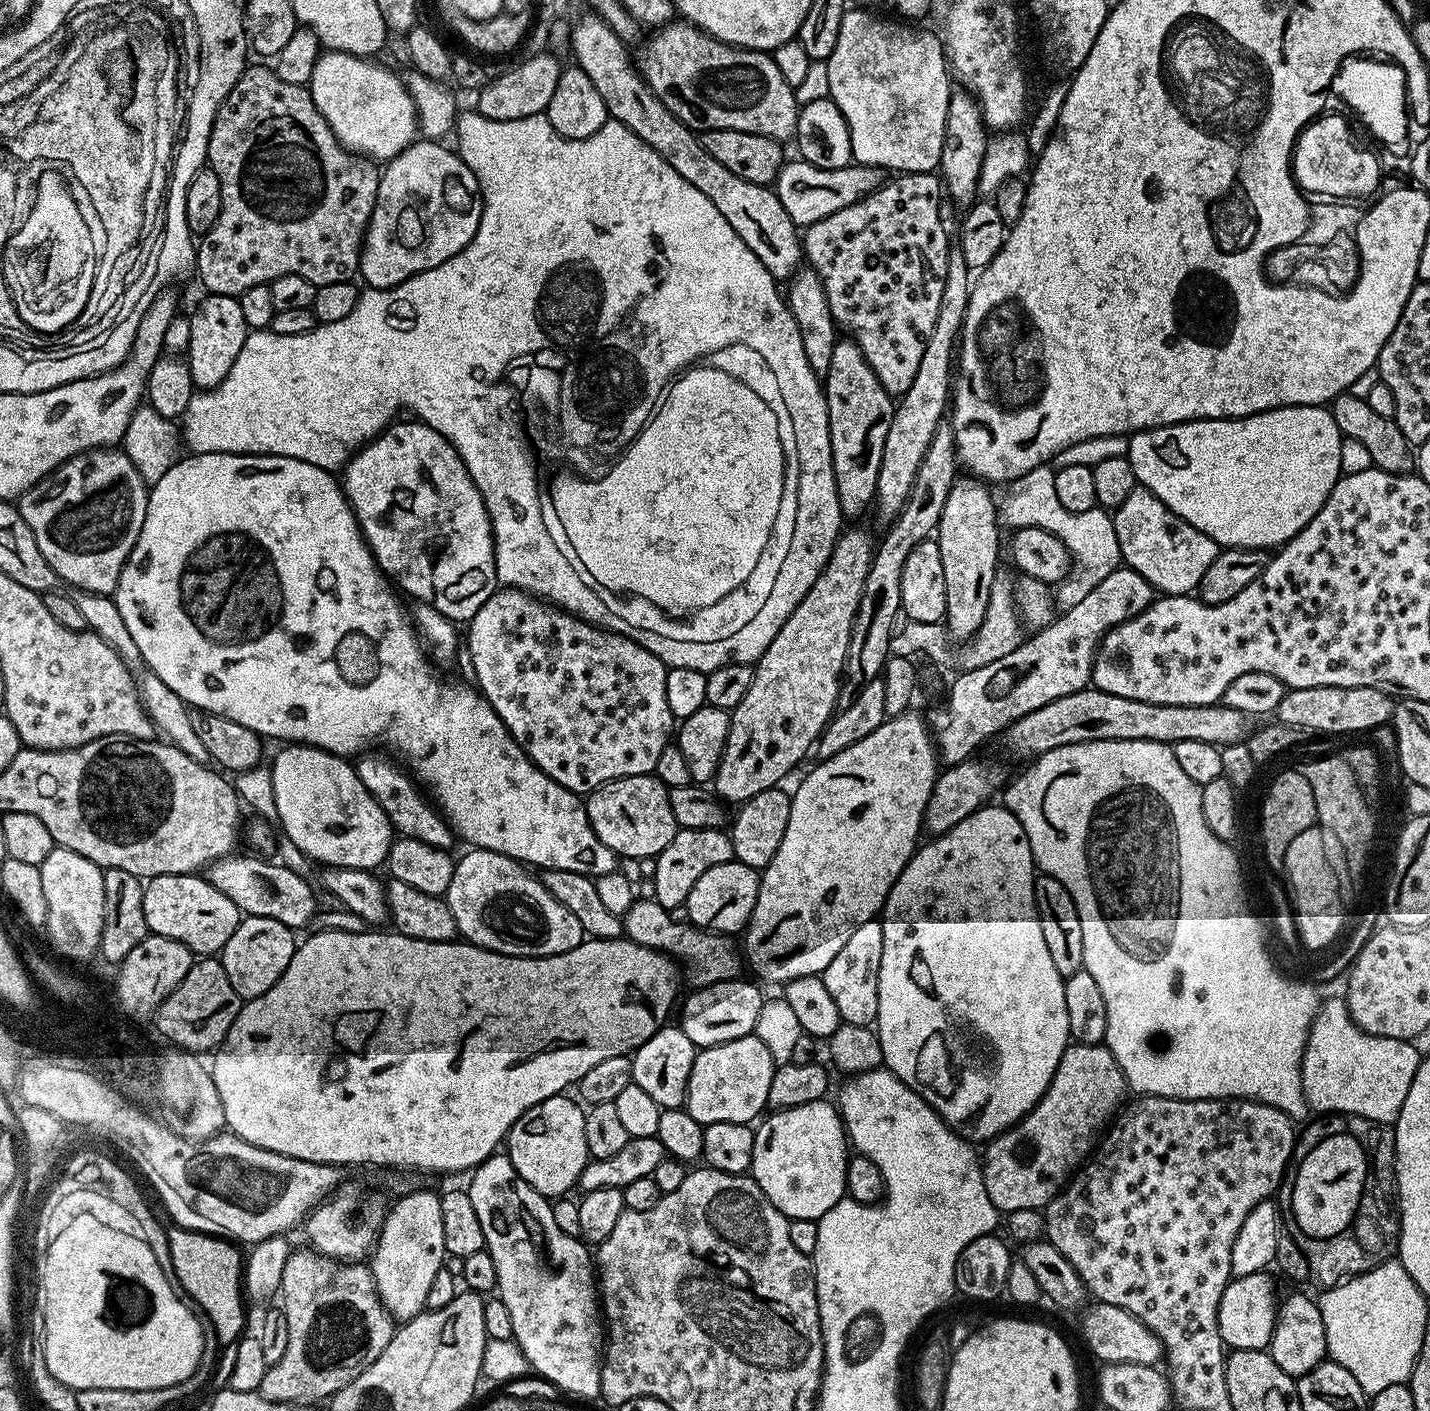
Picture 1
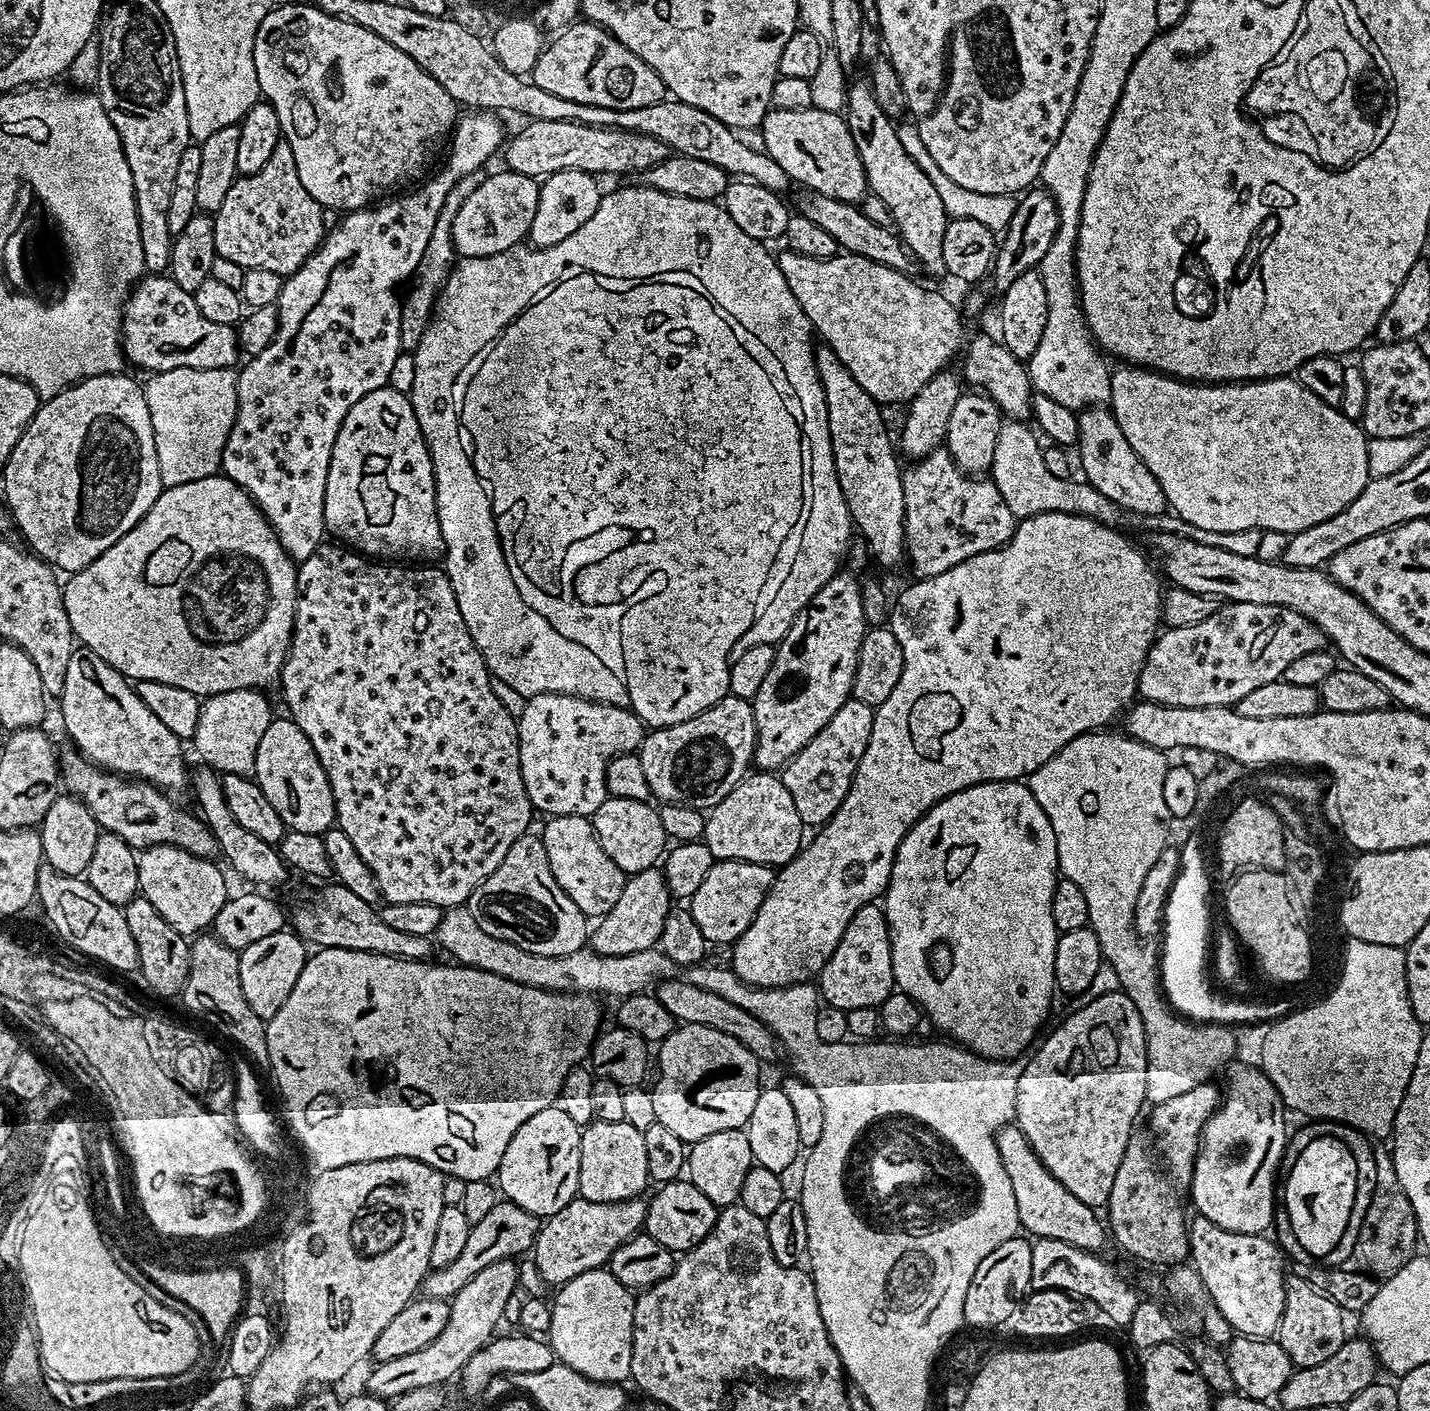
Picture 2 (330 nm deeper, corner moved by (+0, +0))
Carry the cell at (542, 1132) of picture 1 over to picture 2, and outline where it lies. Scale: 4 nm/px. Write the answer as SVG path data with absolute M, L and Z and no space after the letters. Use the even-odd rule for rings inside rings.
M555 1106L534 1114L534 1118L526 1118L526 1122L518 1126L514 1138L510 1138L506 1154L502 1154L498 1188L503 1199L541 1218L558 1214L562 1206L577 1199L580 1191L581 1131L581 1125L575 1124Z

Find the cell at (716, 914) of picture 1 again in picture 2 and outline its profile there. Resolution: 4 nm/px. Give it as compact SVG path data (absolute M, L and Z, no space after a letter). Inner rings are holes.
M717 860L713 863L710 874L706 874L702 886L694 890L690 901L694 922L709 945L732 944L755 922L756 915L759 912L761 915L765 907L773 875L773 869L765 864L737 860Z

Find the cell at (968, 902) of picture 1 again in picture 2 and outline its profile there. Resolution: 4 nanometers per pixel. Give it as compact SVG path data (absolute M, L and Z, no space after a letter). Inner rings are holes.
M988 780L985 784L975 784L966 790L939 800L921 820L909 830L906 838L896 851L892 863L892 873L888 890L882 897L884 917L890 934L890 950L896 988L912 999L921 1013L940 1032L945 1032L949 1041L968 1049L986 1060L1014 1060L1020 1051L1037 1039L1036 1031L1044 1024L1048 1016L1048 1007L1052 1004L1052 992L1057 991L1054 974L1054 950L1057 931L1054 917L1050 914L1050 898L1054 898L1054 886L1058 879L1058 842L1054 838L1054 826L1046 818L1046 810L1038 806L1034 794L1027 783L1020 780Z

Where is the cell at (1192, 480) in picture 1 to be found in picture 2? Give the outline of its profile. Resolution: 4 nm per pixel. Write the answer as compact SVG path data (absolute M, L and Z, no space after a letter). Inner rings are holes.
M1120 366L1112 372L1112 402L1110 411L1113 418L1122 426L1122 434L1126 434L1126 442L1134 446L1134 454L1146 462L1146 470L1158 478L1158 486L1162 486L1162 494L1168 499L1168 508L1176 511L1192 528L1201 528L1204 532L1248 532L1251 528L1265 528L1268 532L1284 532L1295 534L1310 526L1318 526L1318 522L1326 522L1326 518L1334 518L1338 510L1346 510L1370 479L1367 468L1367 446L1369 437L1357 421L1346 418L1339 407L1322 402L1306 386L1302 386L1291 375L1276 376L1273 380L1250 380L1238 384L1202 384L1178 380L1174 376L1163 376L1147 368Z

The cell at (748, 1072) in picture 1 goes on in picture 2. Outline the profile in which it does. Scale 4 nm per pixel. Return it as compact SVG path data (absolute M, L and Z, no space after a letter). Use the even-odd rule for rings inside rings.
M680 1024L673 1027L672 1033L665 1040L659 1041L660 1077L656 1088L651 1089L654 1098L656 1122L686 1142L706 1138L706 1134L718 1134L718 1130L744 1128L754 1113L758 1103L762 1083L760 1083L761 1061L738 1038L722 1034L722 1030L710 1030L710 1026L697 1024Z

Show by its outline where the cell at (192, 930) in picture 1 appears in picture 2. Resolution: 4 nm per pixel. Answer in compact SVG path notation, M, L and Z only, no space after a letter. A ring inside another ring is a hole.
M159 844L153 848L143 849L136 861L140 883L139 895L144 896L146 902L150 902L150 906L154 906L154 910L158 910L158 914L162 914L162 918L166 918L166 922L174 926L174 930L178 930L186 938L195 937L211 929L218 910L222 910L230 895L228 884L224 881L225 869L223 867L220 869L216 862L212 858L190 854L186 850L176 848L173 844Z

